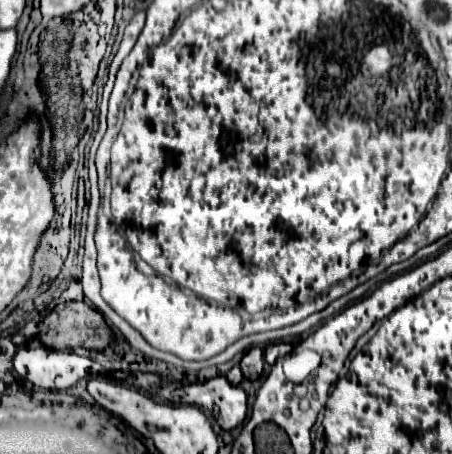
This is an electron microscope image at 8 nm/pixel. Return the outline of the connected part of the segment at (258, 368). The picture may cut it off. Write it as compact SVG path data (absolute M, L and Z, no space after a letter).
M250 348L240 360L240 370L248 380L256 380L264 370L264 352L262 348Z

